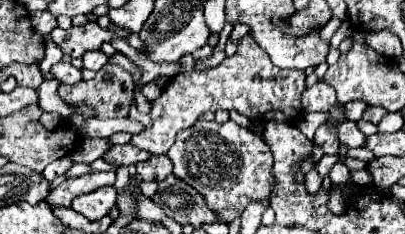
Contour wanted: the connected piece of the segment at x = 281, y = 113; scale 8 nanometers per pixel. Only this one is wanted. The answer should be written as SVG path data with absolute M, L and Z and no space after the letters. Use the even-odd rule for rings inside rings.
M246 34L238 42L238 50L232 58L226 58L220 66L210 70L194 70L186 74L178 74L170 80L170 84L162 90L162 96L151 102L150 118L152 126L144 128L140 134L130 138L140 150L150 154L166 154L174 144L174 136L178 130L194 124L204 112L212 110L238 110L248 120L278 120L278 122L296 122L302 114L300 94L304 92L306 74L302 70L282 70L274 66L268 54L250 40Z

